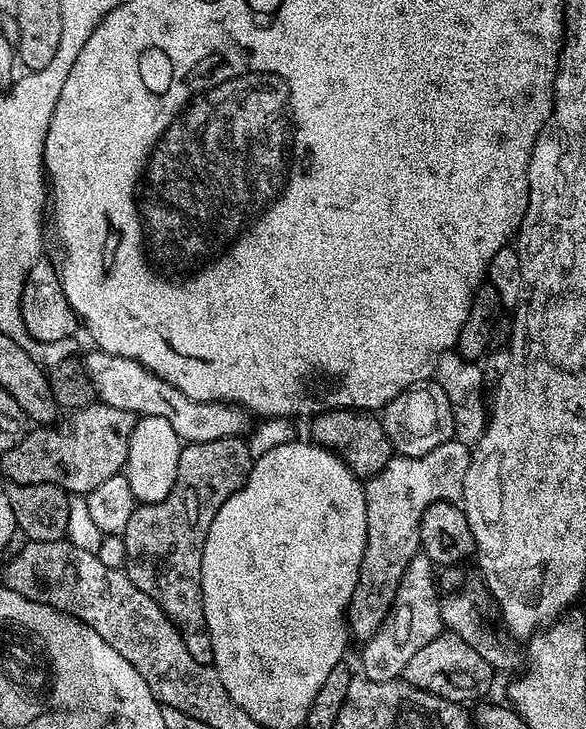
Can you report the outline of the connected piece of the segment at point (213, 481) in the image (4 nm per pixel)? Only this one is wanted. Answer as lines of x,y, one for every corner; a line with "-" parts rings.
240,436
230,438
214,438
214,442
185,443
178,458
178,474
174,478
174,486
166,498
157,504
140,504
130,514
130,522
126,526
123,540
126,546
124,568
128,577
168,615
168,621
178,630
182,642
186,642
186,650
194,657
194,662
212,664
212,639
206,626
204,599
202,598
202,550
206,546
206,534
210,530
210,522
214,522
214,514
222,510
222,502
230,498
246,482
254,463
254,452

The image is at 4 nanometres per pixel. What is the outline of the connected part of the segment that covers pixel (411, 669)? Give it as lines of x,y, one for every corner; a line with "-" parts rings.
444,630
434,642
426,642
410,662
406,662
406,670
402,679
408,684
418,686
418,690
426,690
435,696
457,702
479,701
492,688
493,668
490,663
474,650
469,643
464,642
456,634

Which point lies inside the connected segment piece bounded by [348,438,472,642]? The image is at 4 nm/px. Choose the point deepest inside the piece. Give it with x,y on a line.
396,498

